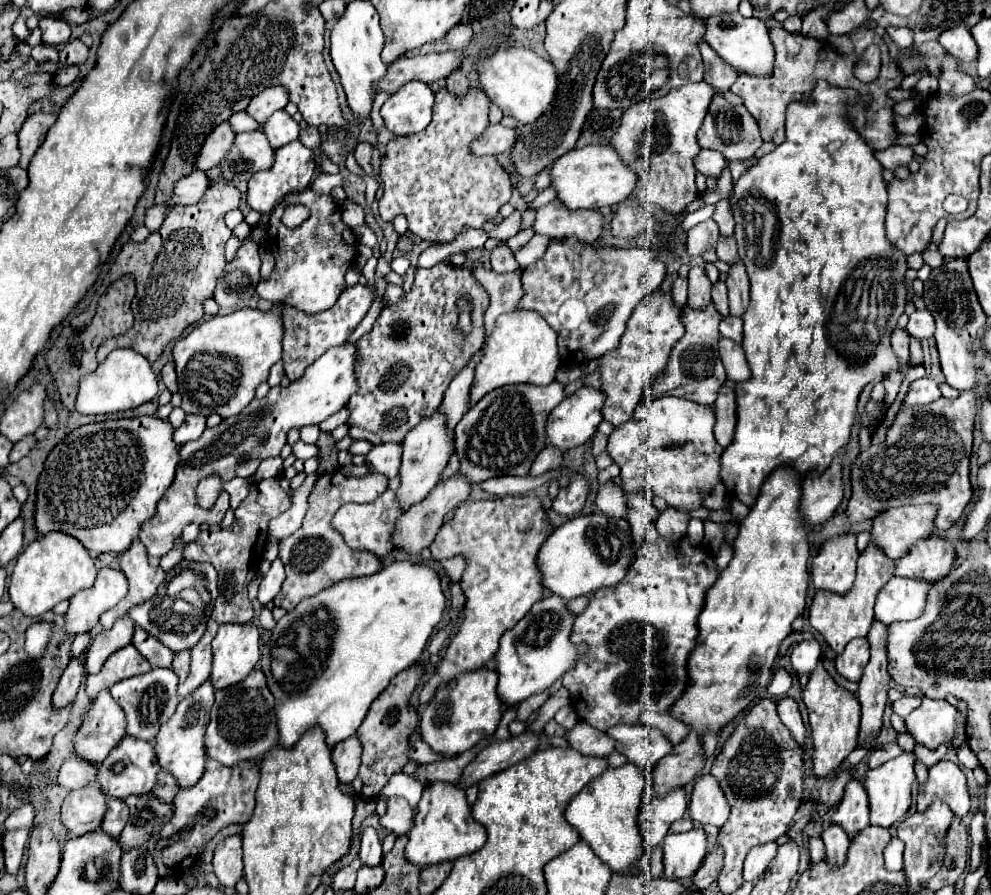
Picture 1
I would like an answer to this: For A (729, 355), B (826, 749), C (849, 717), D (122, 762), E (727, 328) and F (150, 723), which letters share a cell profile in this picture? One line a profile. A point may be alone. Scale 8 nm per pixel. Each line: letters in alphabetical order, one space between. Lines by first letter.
A
B C
D
E
F

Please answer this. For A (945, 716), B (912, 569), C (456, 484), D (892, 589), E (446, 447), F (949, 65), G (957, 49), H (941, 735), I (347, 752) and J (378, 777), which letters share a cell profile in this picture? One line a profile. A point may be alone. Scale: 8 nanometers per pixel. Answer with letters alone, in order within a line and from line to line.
A H
B
C
D
E
F
G
I
J

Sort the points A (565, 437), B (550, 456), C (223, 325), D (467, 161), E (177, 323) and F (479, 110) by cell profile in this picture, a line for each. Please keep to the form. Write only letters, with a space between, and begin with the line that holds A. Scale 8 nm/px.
A
B
C
D F
E

